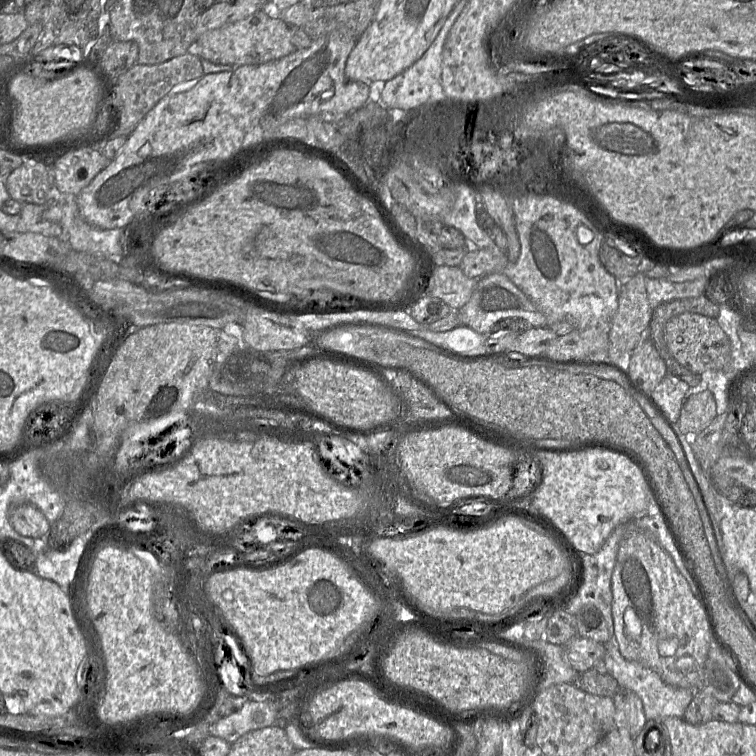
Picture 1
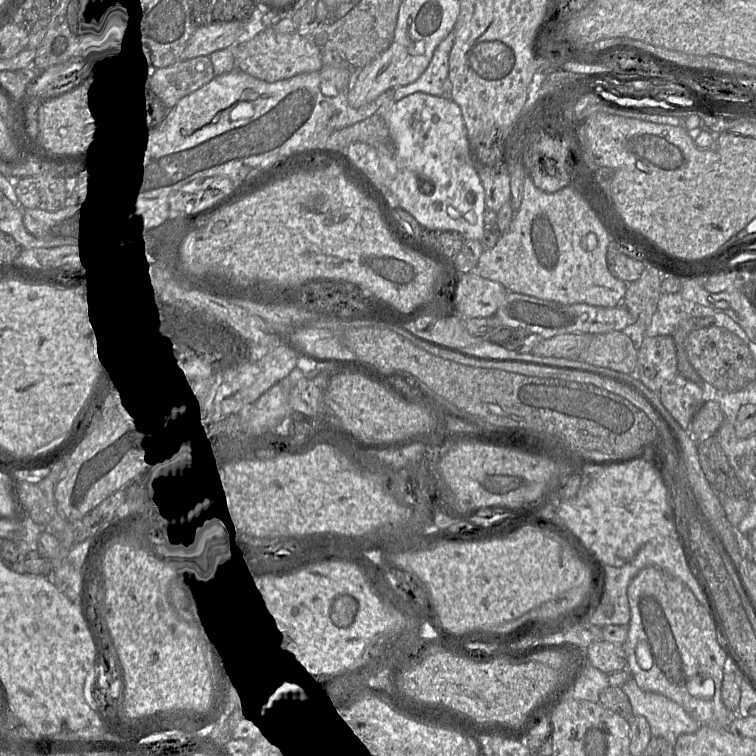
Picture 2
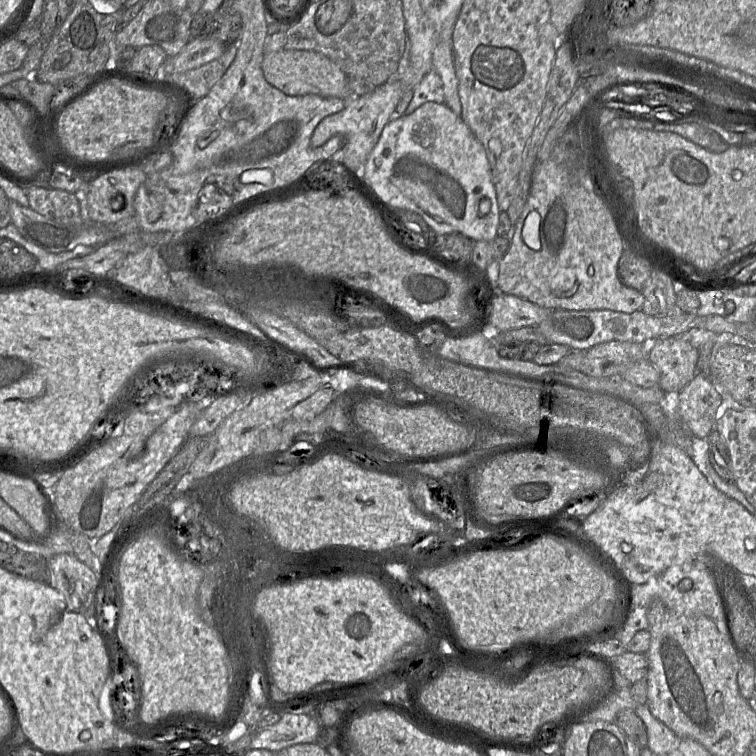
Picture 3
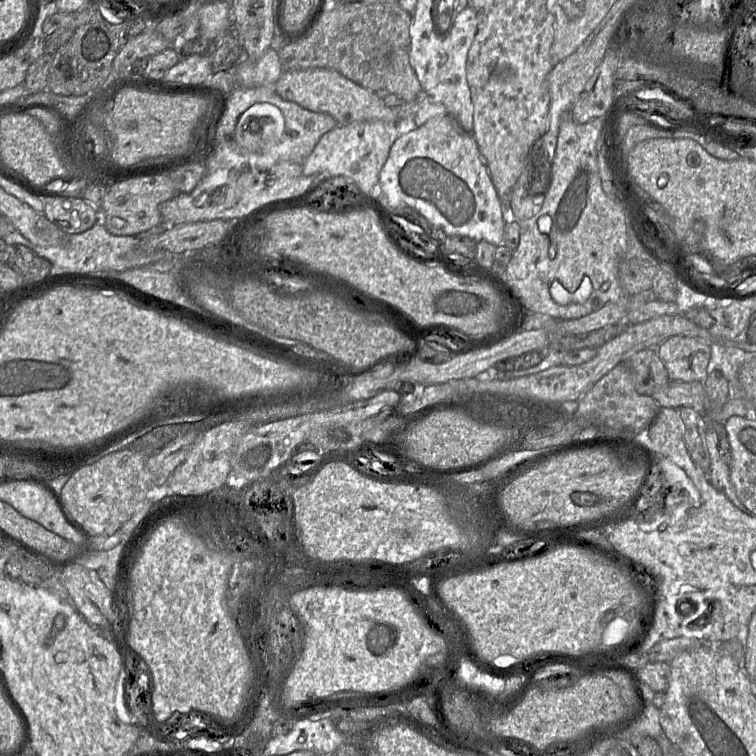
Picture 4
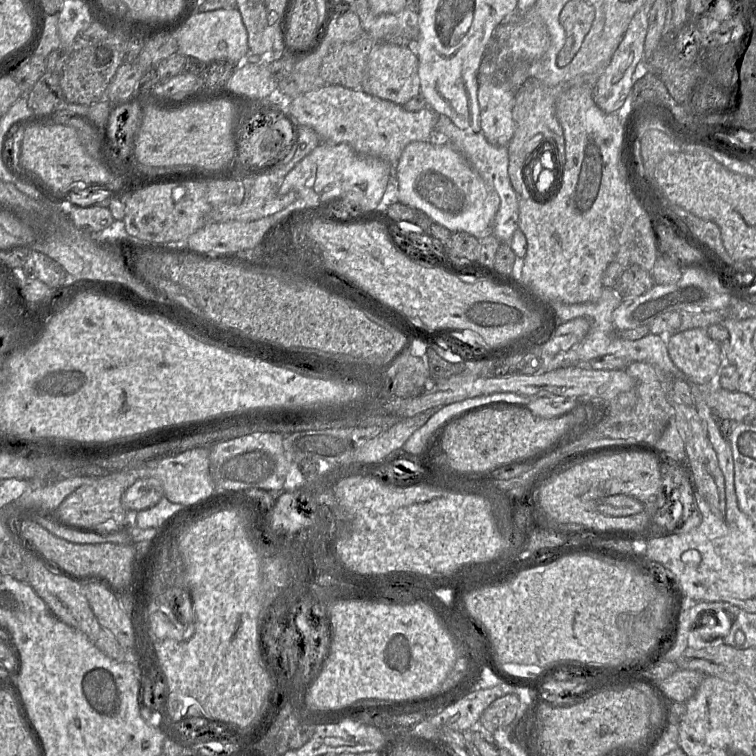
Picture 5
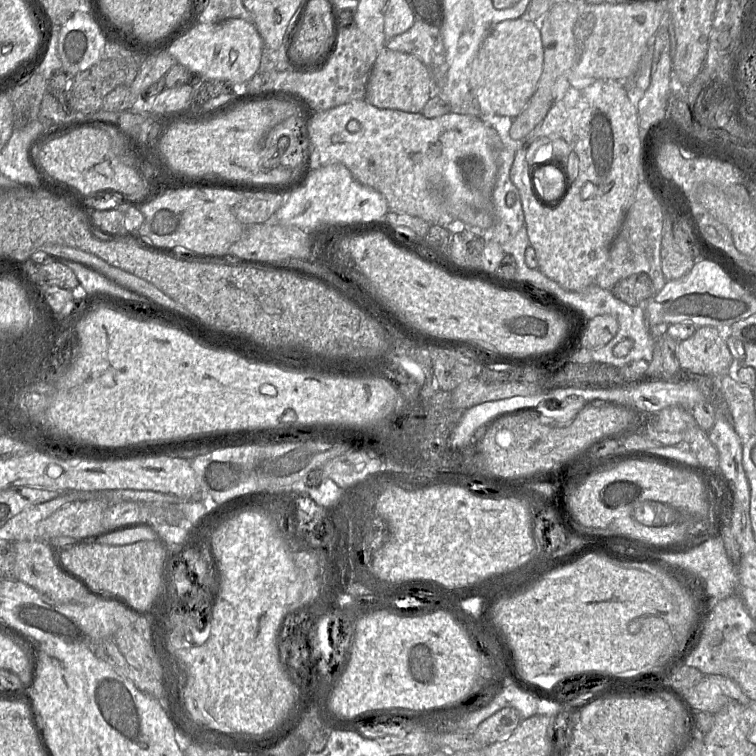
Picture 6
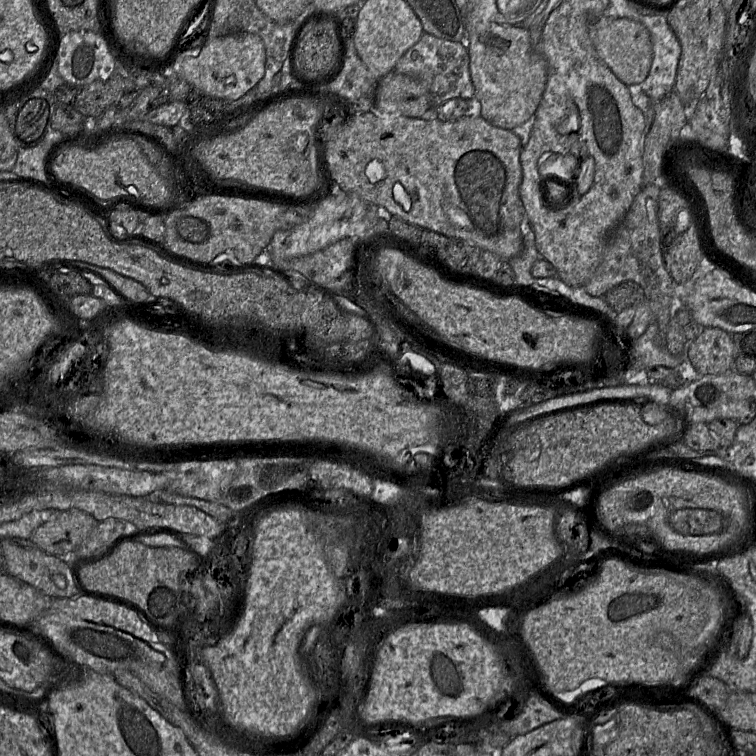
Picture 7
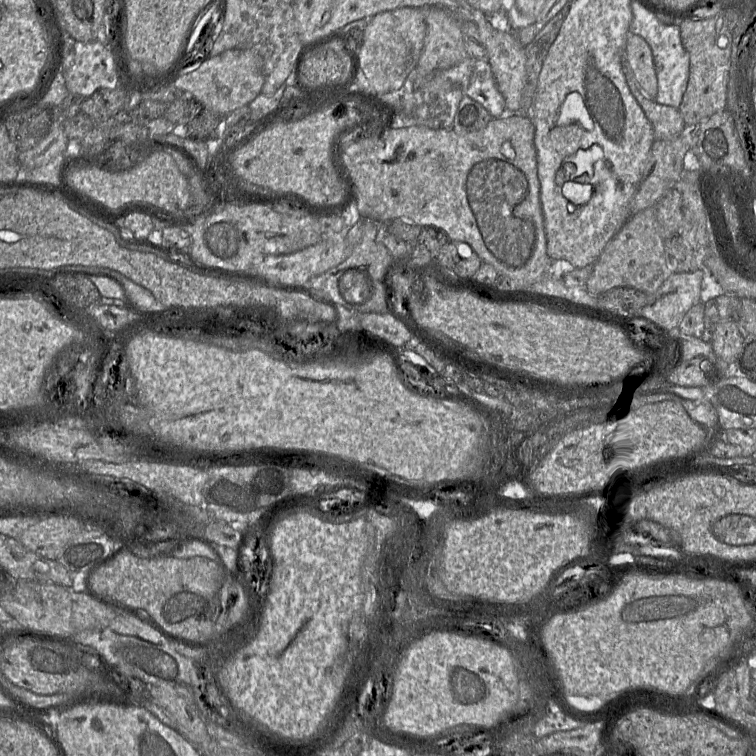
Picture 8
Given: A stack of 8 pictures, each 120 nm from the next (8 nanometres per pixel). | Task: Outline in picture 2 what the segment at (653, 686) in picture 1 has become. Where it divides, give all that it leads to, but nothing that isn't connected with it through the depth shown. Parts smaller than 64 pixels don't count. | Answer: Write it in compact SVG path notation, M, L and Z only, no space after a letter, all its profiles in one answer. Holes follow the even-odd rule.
M632 677L622 686L634 714L646 718L652 736L662 737L674 747L682 734L698 730L699 723L679 704L667 697L642 690Z

